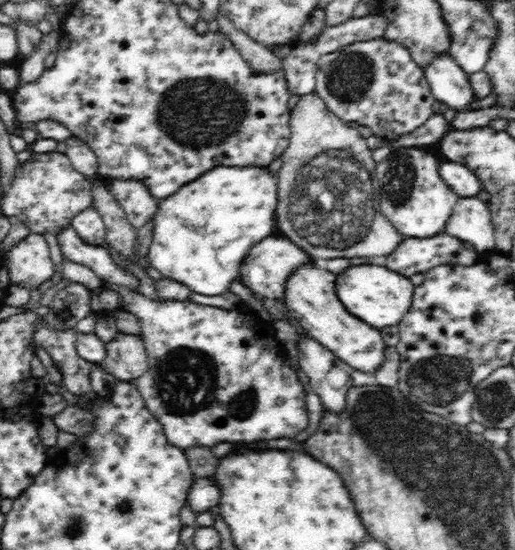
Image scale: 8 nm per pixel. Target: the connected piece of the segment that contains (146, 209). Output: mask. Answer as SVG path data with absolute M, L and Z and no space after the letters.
M112 177L100 179L113 194L113 198L119 202L131 225L138 229L152 219L160 200L153 197L141 181Z

